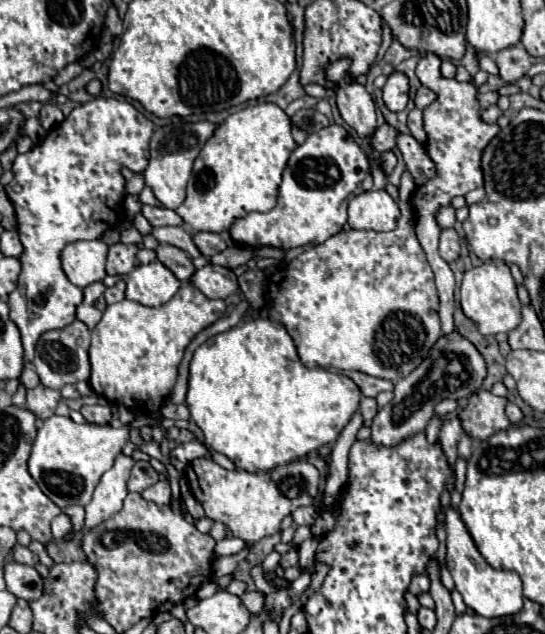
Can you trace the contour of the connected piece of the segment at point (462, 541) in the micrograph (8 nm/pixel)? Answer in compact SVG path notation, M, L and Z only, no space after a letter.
M447 508L447 568L451 570L451 576L455 580L457 592L463 596L465 604L473 608L479 616L485 618L499 618L499 616L511 616L515 612L521 612L523 608L523 586L521 578L513 570L495 570L491 568L485 558L479 554L477 546L473 544L473 538L469 536L461 516L457 510Z

